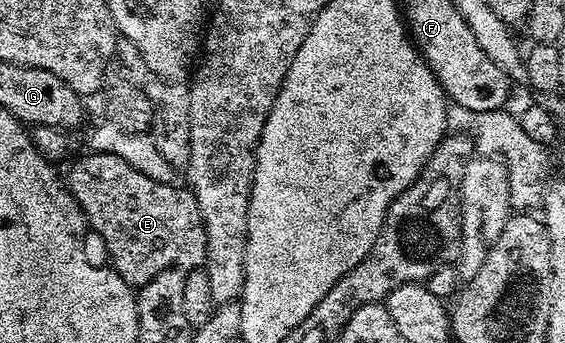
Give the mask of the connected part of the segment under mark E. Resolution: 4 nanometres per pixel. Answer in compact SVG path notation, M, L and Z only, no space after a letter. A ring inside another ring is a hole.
M87 152L86 157L79 156L70 174L66 177L64 192L74 206L74 217L82 220L86 229L91 229L98 236L98 245L102 248L105 268L109 269L118 282L127 287L141 284L158 269L171 260L173 253L178 257L197 258L200 253L201 233L198 219L189 204L186 205L161 181L148 179L120 159L120 155L111 153Z

